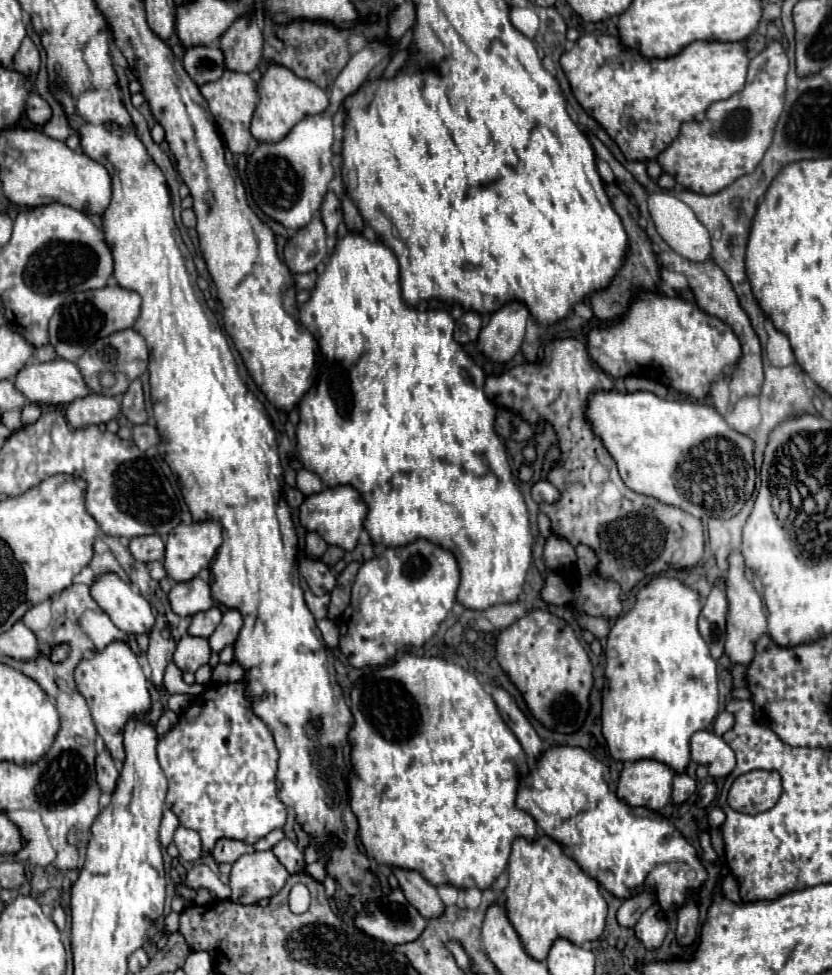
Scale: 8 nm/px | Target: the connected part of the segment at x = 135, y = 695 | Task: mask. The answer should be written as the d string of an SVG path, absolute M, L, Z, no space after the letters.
M121 639L113 641L103 651L97 651L91 659L83 659L75 671L75 683L81 695L87 699L91 709L97 733L103 737L107 751L113 759L123 761L123 727L129 719L145 719L151 709L151 695L149 695L149 681L143 675L143 669L129 649L129 645Z

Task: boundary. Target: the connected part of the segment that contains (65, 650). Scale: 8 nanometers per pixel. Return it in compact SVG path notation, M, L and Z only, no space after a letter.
M57 643L57 645L53 645L53 647L49 647L49 661L51 663L61 663L61 661L65 661L67 657L69 657L69 645L67 643Z

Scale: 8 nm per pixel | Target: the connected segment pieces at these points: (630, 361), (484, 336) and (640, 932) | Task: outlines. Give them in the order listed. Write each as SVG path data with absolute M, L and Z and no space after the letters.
M649 293L641 295L637 303L629 307L629 315L625 315L621 323L613 323L613 327L609 329L593 329L589 333L587 349L593 361L611 377L635 375L653 379L695 399L707 397L711 383L727 375L725 367L735 367L737 361L741 359L741 343L725 323L713 319L693 303L687 303L685 299L669 299L665 295L649 295Z
M507 303L495 311L477 339L477 351L495 363L509 363L519 351L529 311L523 303Z
M657 905L649 907L641 915L637 925L633 927L635 937L639 939L639 943L643 943L645 949L659 949L665 939L665 933L667 933L667 921L663 917L659 917L657 911L659 911Z

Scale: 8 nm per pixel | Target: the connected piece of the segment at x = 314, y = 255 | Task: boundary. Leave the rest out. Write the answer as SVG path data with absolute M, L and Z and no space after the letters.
M315 215L313 221L291 235L285 245L285 265L293 273L309 273L315 271L327 259L327 243L325 243L325 227L321 217Z

